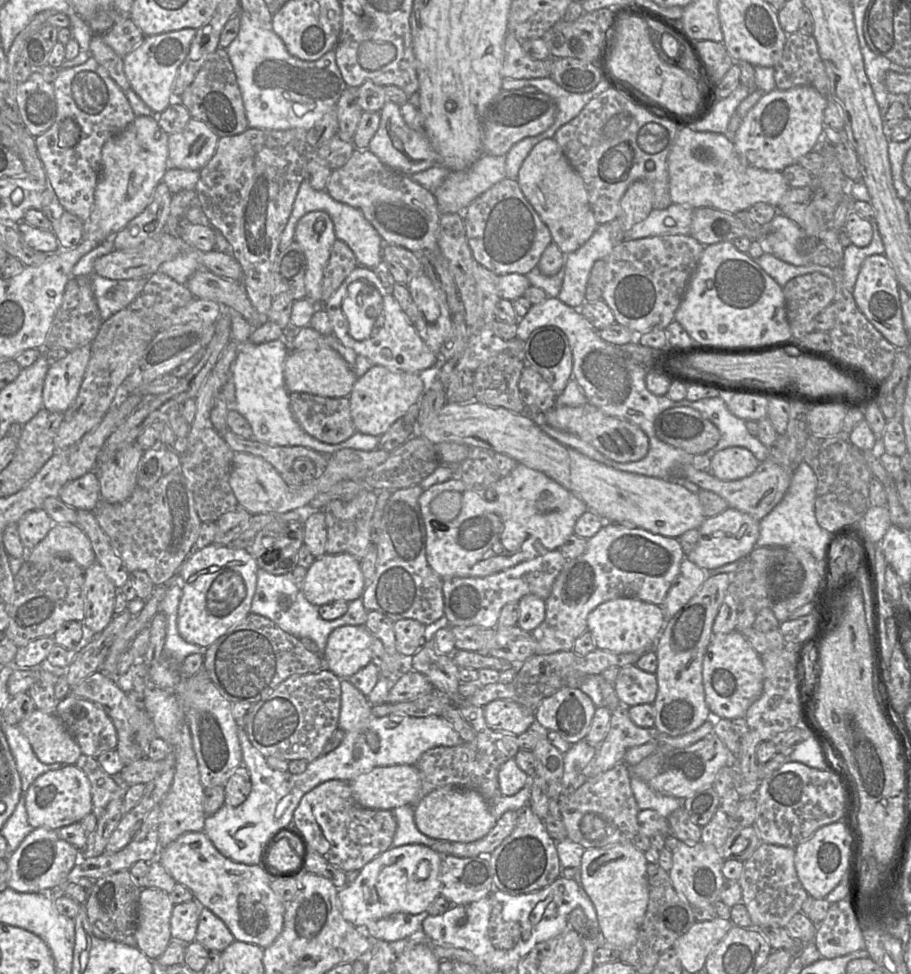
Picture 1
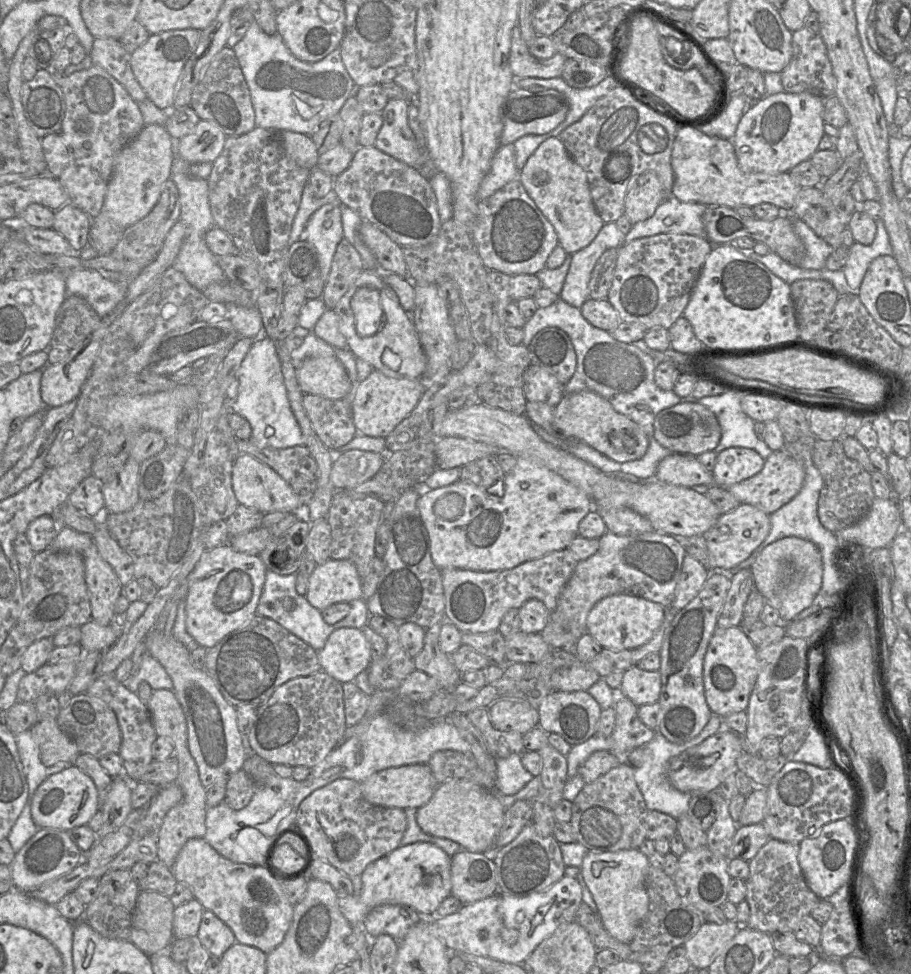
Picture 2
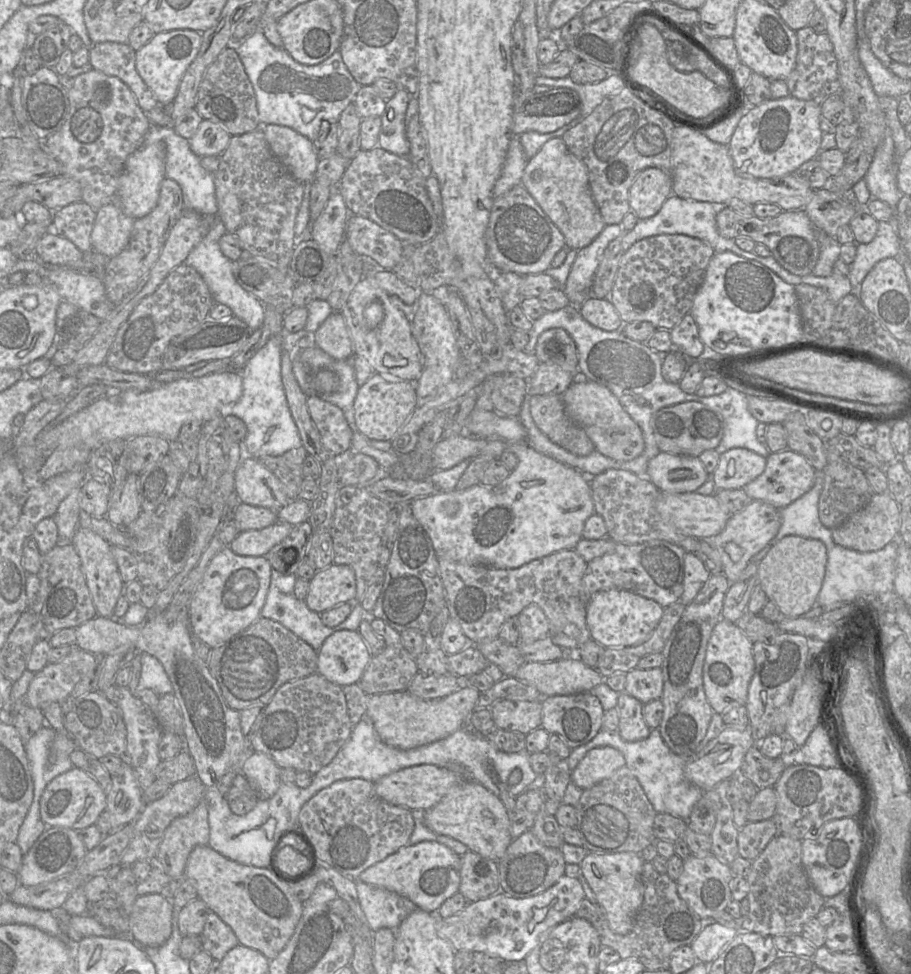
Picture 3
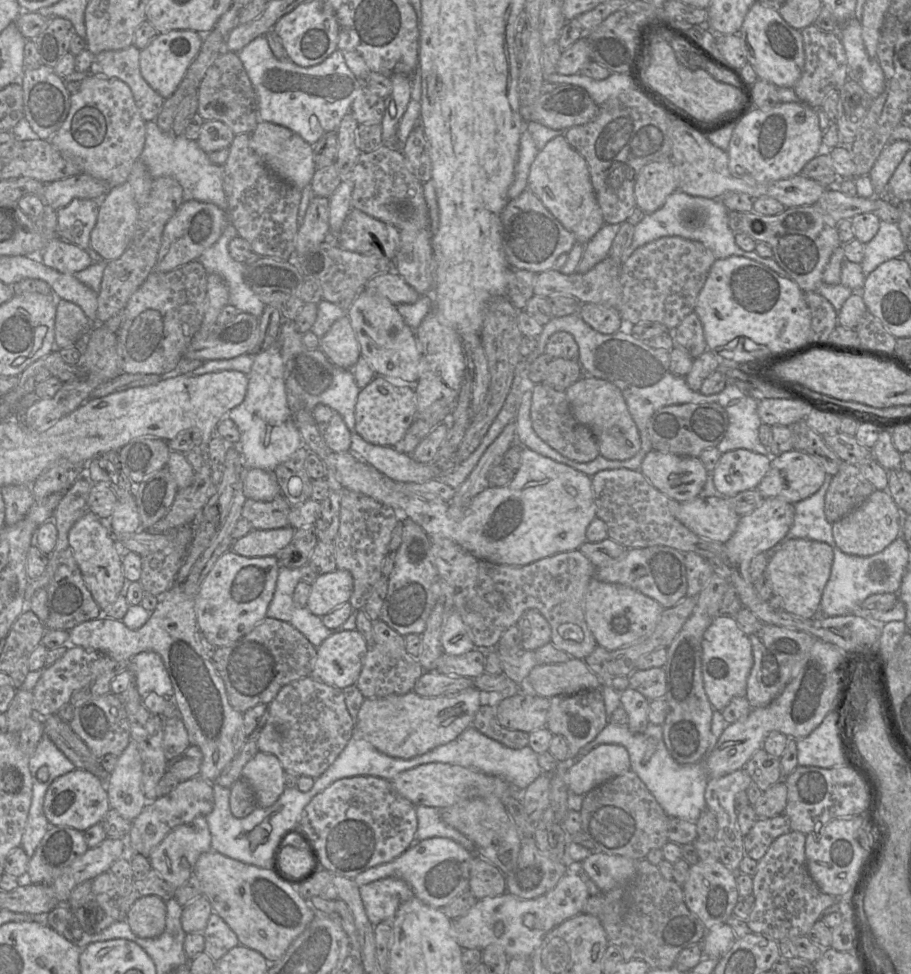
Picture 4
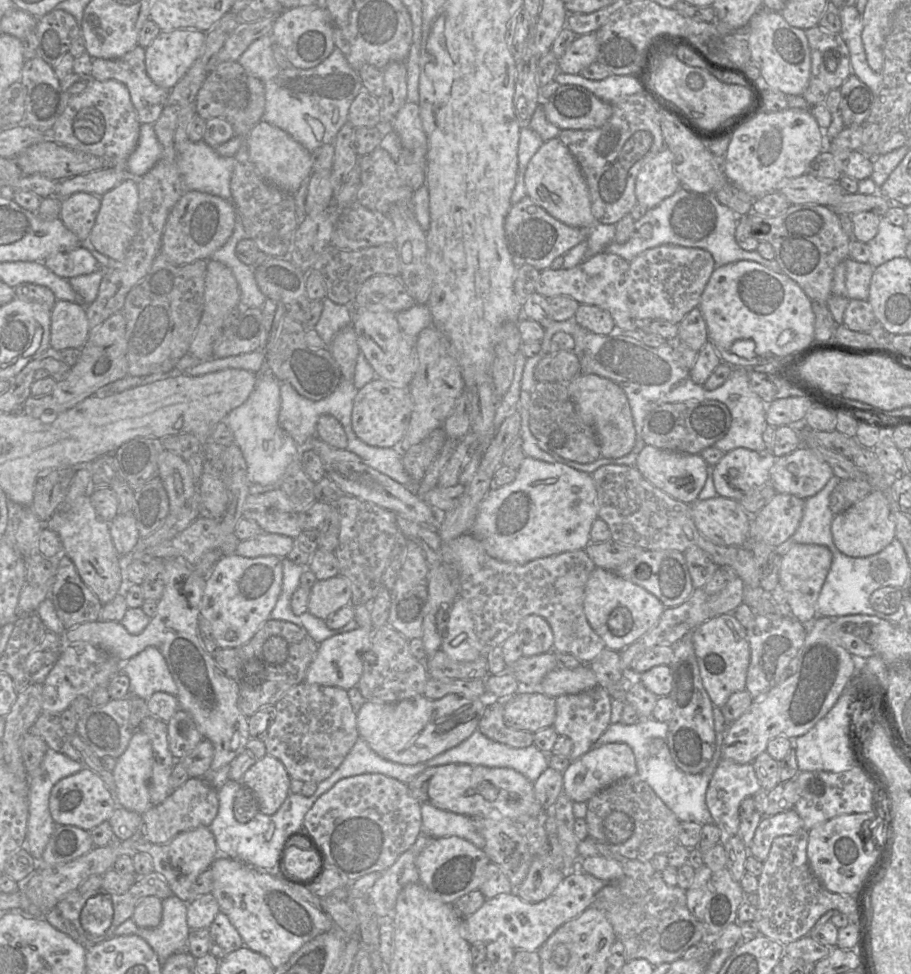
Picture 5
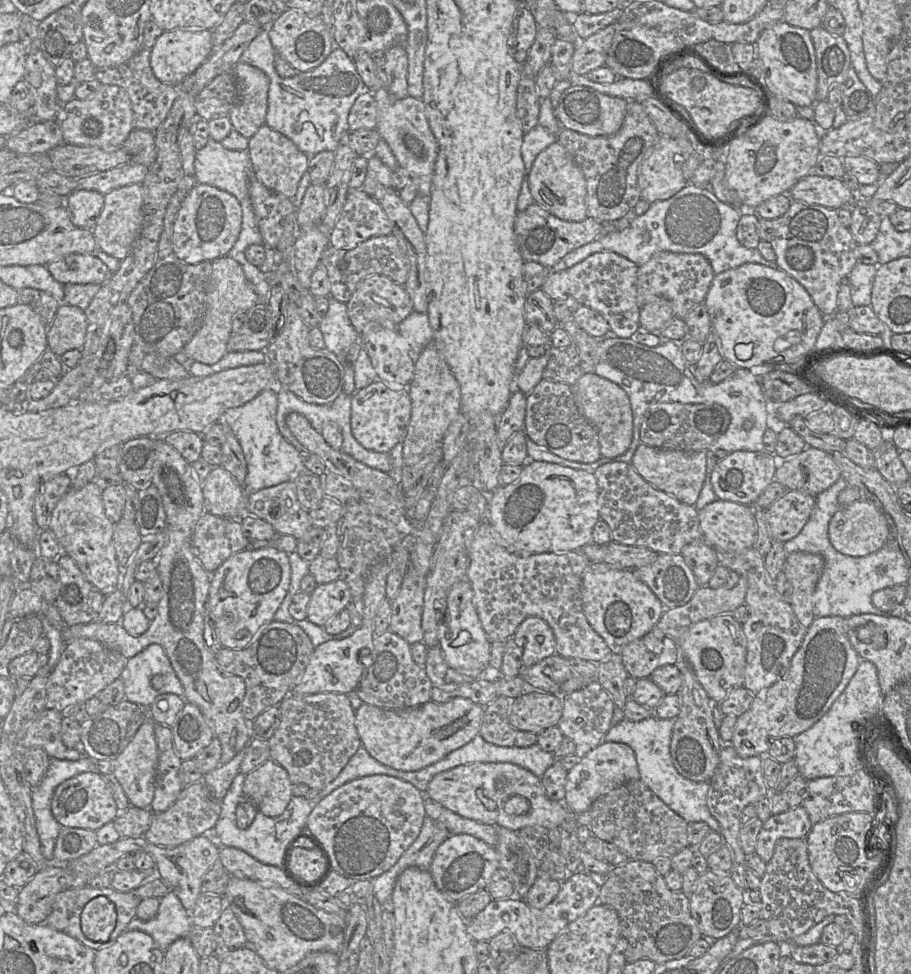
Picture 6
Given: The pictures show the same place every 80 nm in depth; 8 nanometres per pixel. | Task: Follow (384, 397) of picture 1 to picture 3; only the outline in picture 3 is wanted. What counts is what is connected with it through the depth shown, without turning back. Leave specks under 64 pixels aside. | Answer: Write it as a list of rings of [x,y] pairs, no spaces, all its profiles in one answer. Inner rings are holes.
[[[374,373],[359,387],[354,400],[354,418],[357,429],[370,440],[391,441],[412,414],[418,397],[415,384],[409,381],[387,382]]]

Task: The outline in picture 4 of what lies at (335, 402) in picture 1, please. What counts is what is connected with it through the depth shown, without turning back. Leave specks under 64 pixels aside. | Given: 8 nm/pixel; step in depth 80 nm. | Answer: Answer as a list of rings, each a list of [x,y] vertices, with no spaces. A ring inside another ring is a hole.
[[[318,404],[311,411],[320,435],[333,452],[349,451],[350,432],[342,416],[329,406]]]

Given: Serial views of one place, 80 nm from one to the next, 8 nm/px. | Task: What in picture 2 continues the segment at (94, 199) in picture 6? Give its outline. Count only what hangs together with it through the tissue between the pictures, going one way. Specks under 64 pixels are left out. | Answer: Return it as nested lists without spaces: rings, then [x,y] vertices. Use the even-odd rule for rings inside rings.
[[[67,203],[54,213],[52,229],[64,237],[70,246],[81,252],[89,245],[92,218],[80,208]]]

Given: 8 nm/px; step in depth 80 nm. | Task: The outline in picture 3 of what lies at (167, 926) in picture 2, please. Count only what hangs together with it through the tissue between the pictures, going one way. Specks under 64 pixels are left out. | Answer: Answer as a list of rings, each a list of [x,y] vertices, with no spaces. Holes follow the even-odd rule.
[[[161,894],[138,896],[130,914],[131,936],[143,946],[162,946],[172,933],[173,910],[172,902]]]

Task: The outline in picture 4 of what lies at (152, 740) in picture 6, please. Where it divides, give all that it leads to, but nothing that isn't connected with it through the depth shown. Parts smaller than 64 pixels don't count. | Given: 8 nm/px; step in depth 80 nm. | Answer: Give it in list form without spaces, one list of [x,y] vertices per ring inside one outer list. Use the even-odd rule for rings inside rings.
[[[135,741],[117,758],[113,771],[106,777],[109,805],[123,818],[133,821],[147,803],[142,789],[142,761]]]

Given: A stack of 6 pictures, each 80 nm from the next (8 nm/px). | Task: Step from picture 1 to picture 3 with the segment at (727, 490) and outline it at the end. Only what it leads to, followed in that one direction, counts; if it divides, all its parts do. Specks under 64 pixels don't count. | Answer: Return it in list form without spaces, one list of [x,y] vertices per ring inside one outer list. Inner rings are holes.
[[[787,448],[770,453],[764,472],[745,485],[743,490],[752,500],[763,500],[782,509],[807,493],[815,483],[815,476],[816,470],[809,461],[803,455]],[[662,451],[648,462],[646,471],[663,493],[695,492],[710,476],[699,457]]]

